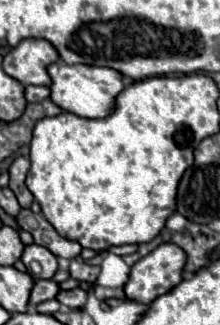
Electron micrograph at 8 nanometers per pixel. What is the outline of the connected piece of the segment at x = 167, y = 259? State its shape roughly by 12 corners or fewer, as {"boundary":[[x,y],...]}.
{"boundary":[[160,244],[140,258],[124,294],[150,304],[182,280],[186,254]]}

